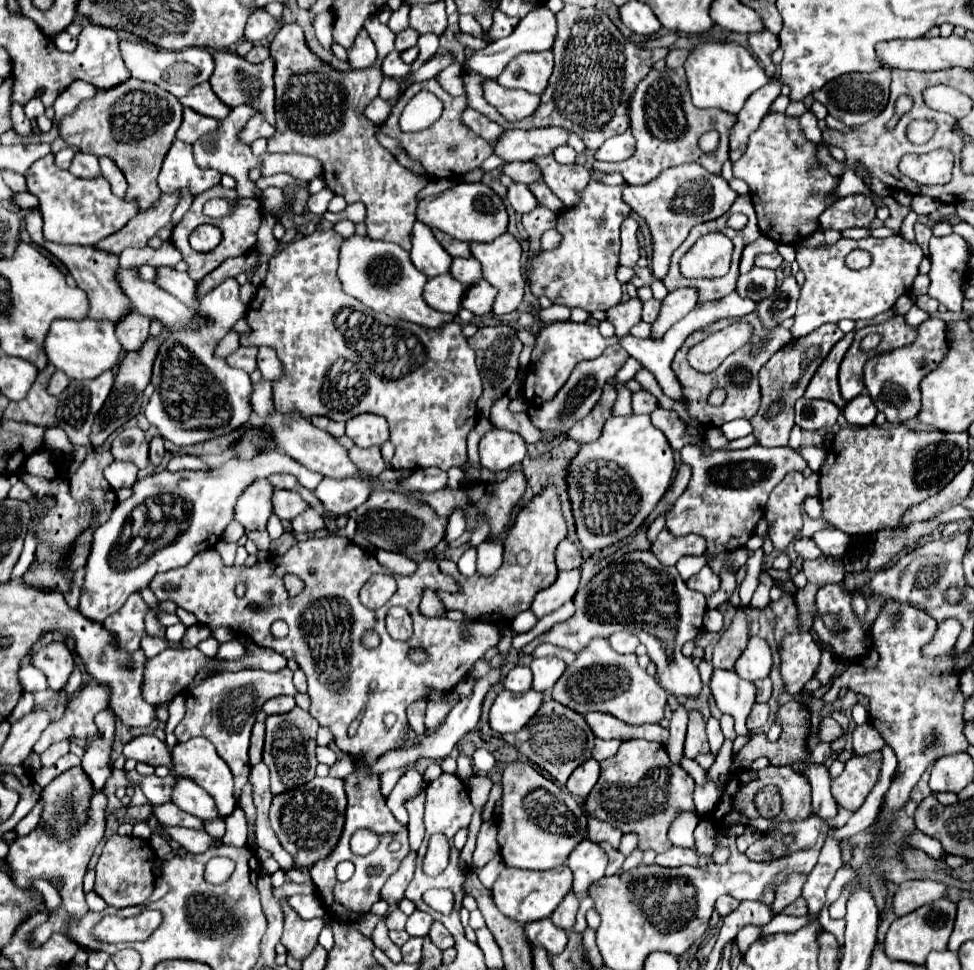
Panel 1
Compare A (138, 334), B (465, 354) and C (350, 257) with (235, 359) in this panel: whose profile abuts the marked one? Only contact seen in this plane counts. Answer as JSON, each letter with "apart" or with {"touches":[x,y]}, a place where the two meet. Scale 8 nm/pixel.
{"A":"apart","B":{"touches":[249,346]},"C":"apart"}

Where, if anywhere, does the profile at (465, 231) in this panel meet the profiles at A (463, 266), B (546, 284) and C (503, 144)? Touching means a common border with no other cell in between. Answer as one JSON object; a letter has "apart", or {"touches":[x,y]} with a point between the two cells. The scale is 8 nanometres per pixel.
{"A":"apart","B":"apart","C":"apart"}

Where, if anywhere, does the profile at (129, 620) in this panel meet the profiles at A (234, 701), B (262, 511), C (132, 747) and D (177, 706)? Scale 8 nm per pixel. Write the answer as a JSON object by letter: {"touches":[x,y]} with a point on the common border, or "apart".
{"A":"apart","B":"apart","C":"apart","D":"apart"}

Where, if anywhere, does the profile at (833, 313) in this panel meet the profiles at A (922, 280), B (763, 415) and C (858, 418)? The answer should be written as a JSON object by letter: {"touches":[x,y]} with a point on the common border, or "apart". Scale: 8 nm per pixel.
{"A":{"touches":[913,282]},"B":{"touches":[815,329]},"C":"apart"}

